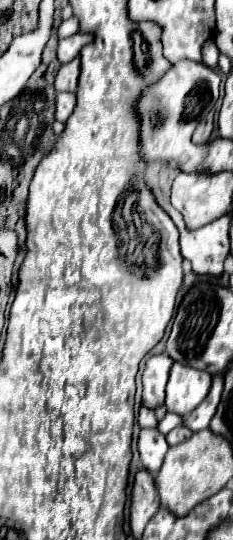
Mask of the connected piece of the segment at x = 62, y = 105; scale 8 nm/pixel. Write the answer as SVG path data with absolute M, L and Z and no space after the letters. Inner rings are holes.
M57 93L57 121L65 123L75 109L75 93Z

